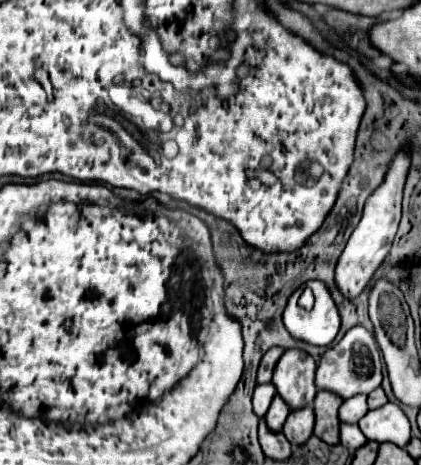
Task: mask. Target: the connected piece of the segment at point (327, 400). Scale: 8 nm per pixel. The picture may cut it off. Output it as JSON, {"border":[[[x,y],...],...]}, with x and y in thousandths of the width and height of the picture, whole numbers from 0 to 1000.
{"border":[[[755,841],[746,858],[746,892],[751,892],[751,914],[746,914],[746,935],[760,940],[770,953],[803,957],[808,953],[808,901],[803,901],[803,880],[812,871],[812,854],[793,849],[789,841]]]}

